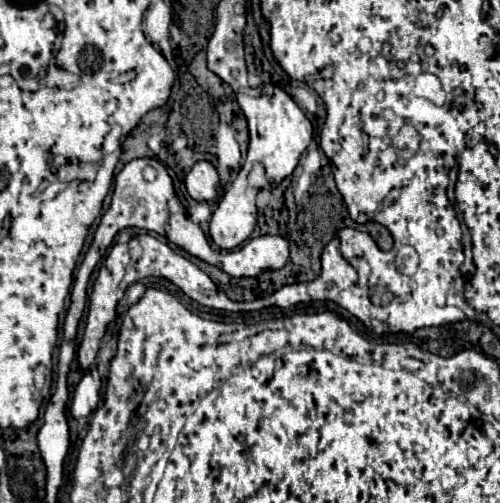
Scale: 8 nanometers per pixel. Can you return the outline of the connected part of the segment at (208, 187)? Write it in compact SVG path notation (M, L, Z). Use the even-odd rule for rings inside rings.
M202 160L202 162L196 162L192 166L192 170L186 174L184 184L186 185L188 194L194 200L198 200L198 202L210 202L218 194L220 180L218 180L216 168L210 162Z

